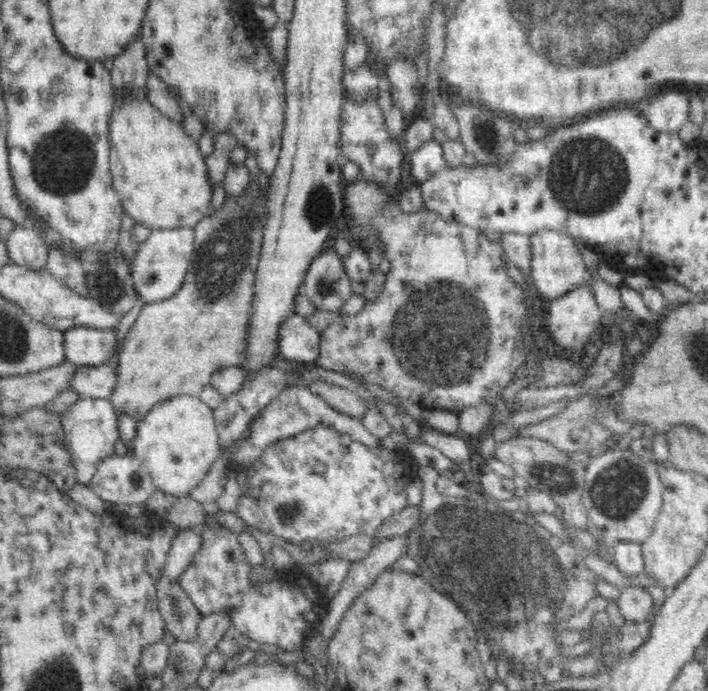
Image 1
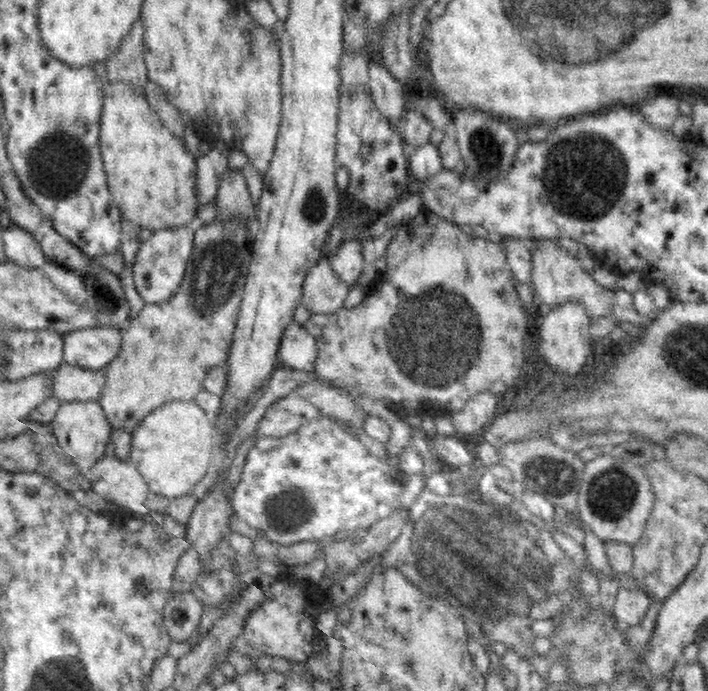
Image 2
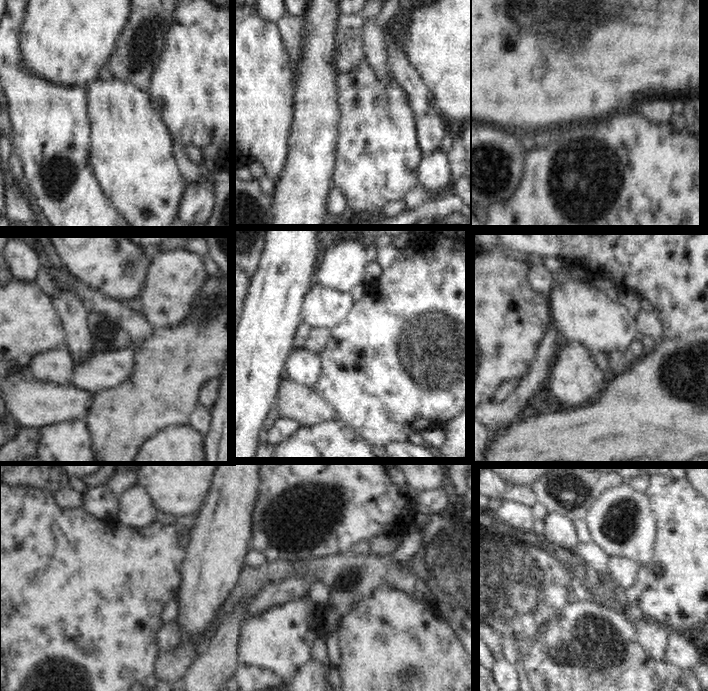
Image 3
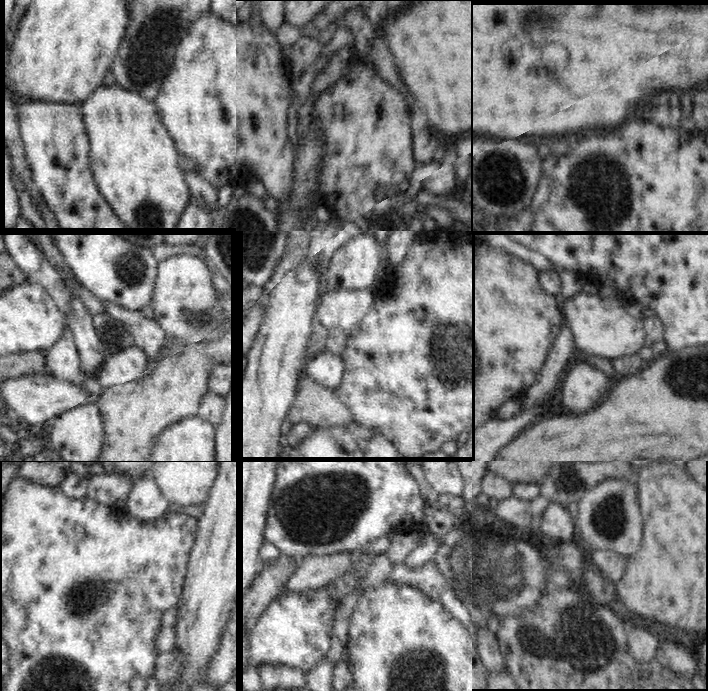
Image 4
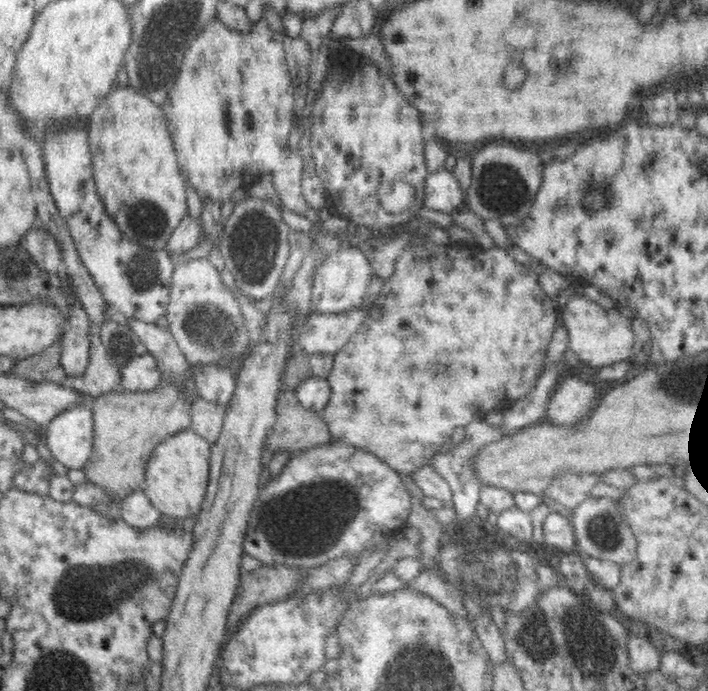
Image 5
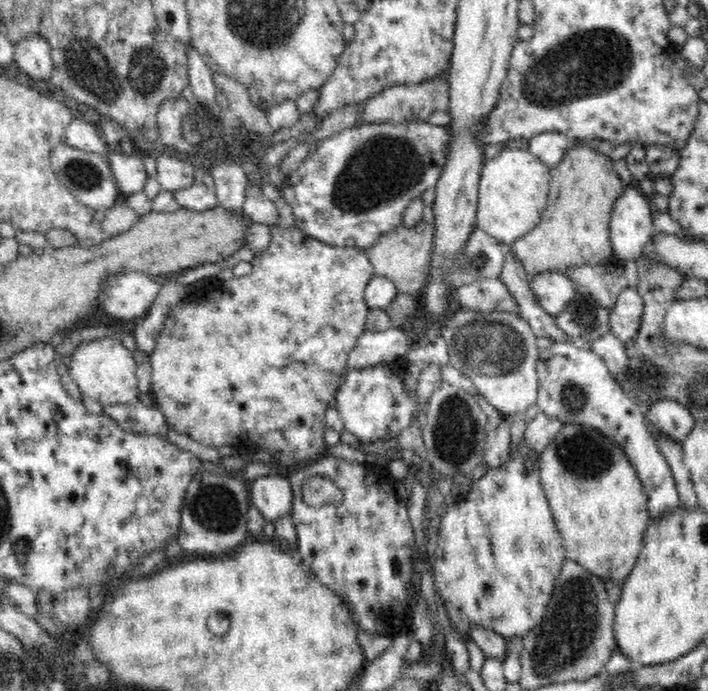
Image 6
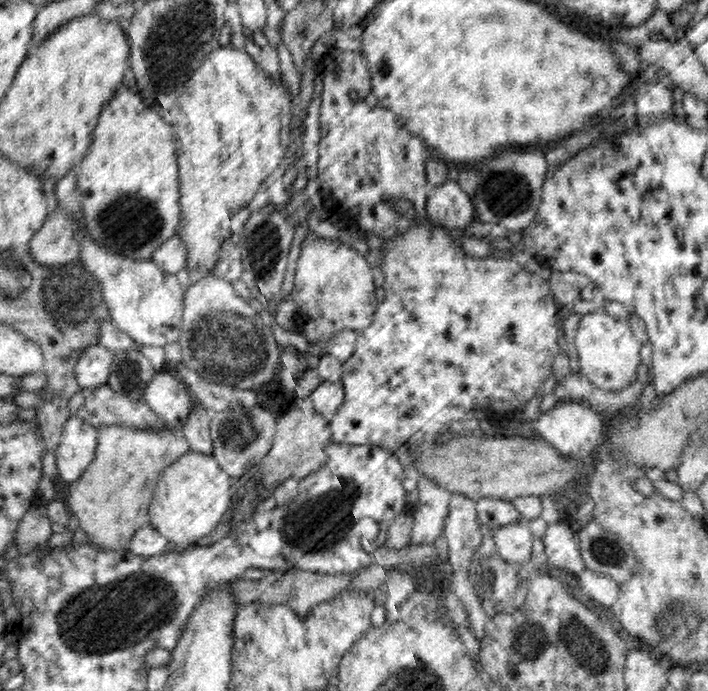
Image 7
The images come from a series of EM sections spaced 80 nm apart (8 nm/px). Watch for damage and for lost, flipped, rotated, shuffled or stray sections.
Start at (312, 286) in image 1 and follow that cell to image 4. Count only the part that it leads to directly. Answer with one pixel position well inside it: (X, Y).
(343, 309)

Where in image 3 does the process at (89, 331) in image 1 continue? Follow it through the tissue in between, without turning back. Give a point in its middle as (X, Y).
(104, 369)

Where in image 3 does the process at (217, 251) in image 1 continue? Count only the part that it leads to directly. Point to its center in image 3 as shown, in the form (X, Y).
(168, 370)

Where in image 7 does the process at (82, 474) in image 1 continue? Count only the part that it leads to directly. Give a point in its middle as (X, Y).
(76, 452)

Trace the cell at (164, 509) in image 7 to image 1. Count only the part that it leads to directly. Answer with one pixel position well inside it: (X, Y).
(177, 442)

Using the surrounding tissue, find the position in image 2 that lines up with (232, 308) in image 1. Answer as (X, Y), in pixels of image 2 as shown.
(226, 305)

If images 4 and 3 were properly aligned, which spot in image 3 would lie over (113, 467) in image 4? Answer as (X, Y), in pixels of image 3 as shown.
(102, 482)

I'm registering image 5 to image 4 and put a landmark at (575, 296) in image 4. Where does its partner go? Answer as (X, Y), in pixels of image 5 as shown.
(566, 293)

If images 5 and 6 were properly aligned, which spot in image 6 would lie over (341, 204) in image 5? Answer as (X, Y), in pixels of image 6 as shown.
(376, 483)

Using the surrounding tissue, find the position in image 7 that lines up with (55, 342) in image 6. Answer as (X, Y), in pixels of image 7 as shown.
(648, 376)

